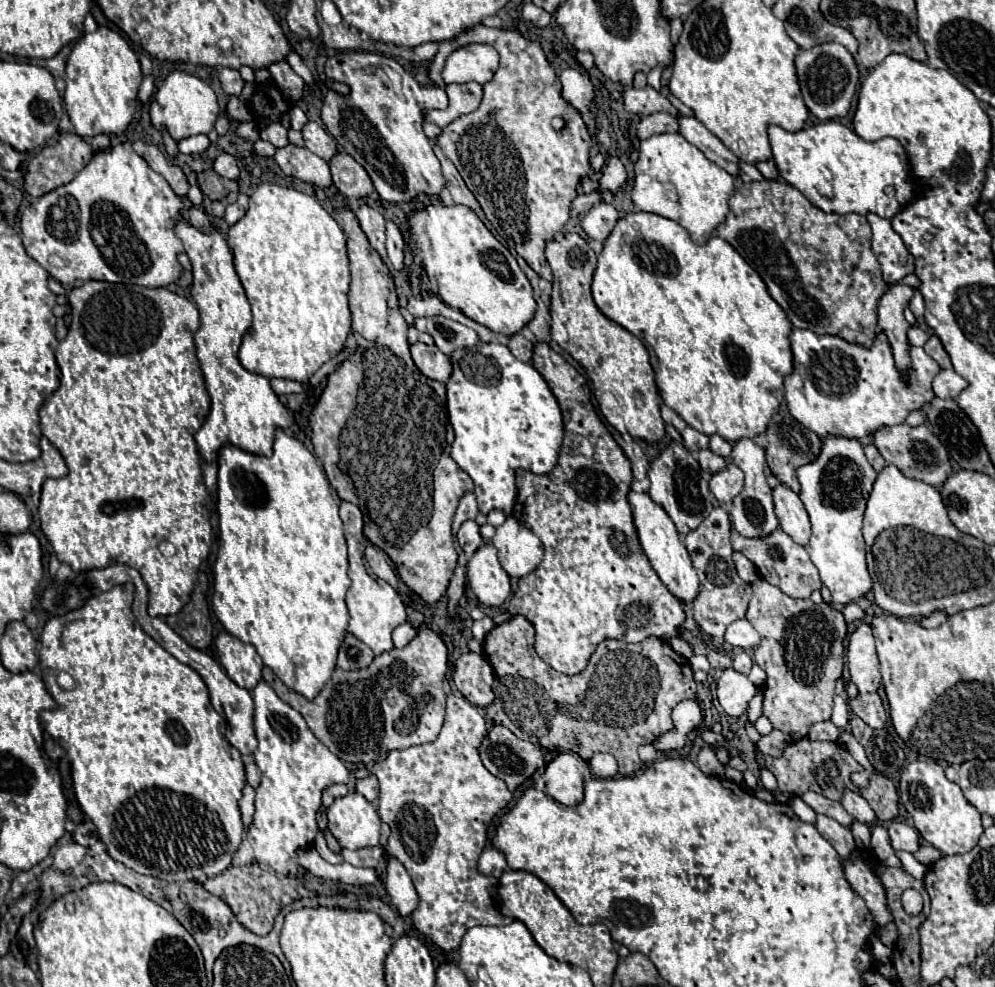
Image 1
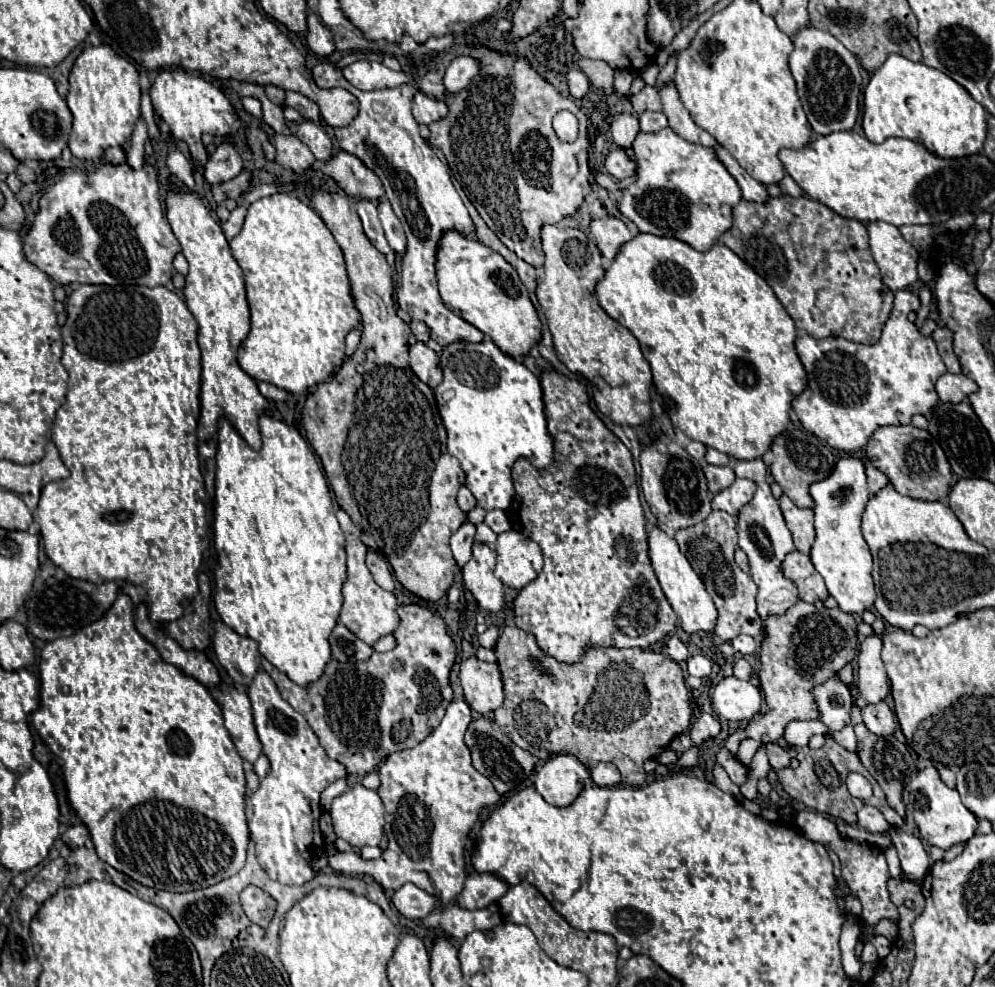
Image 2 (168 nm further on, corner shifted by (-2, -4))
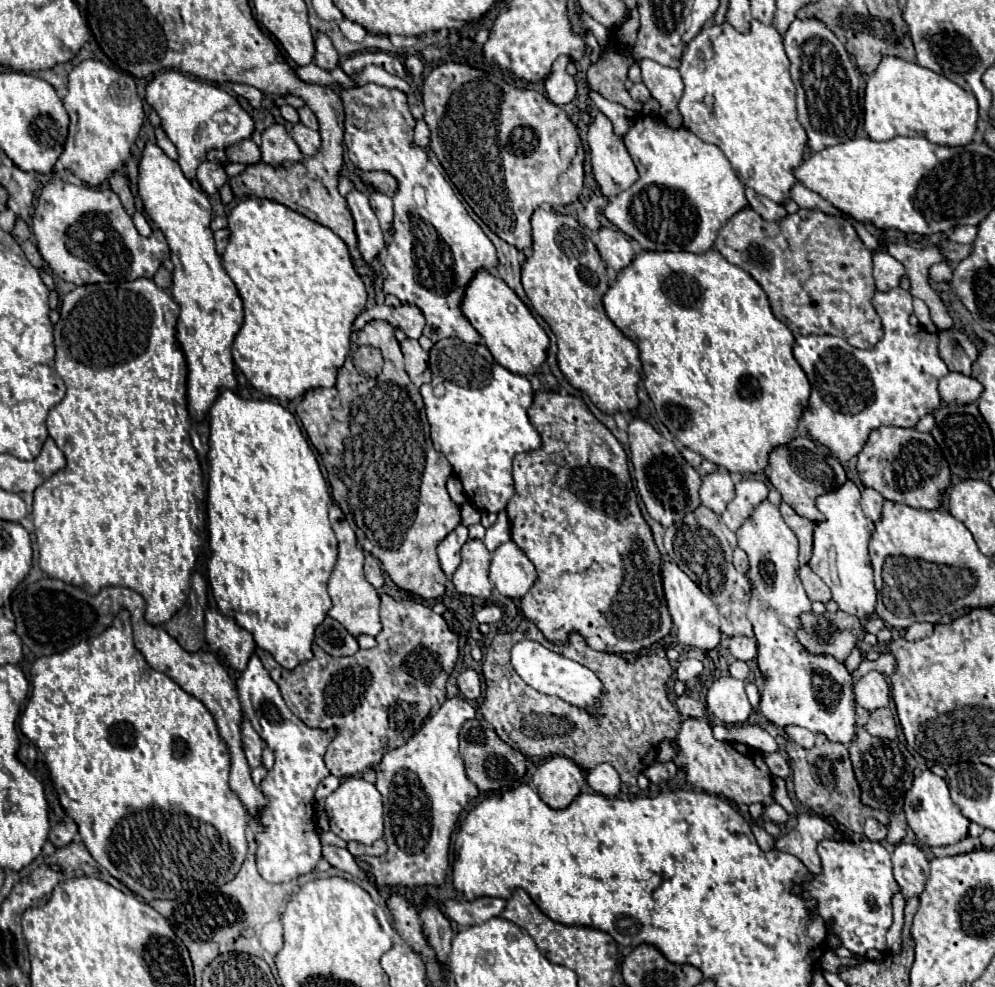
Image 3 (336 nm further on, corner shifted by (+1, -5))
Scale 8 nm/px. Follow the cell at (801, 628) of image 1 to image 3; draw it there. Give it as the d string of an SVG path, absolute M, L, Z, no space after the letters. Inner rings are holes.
M842 610L828 614L802 614L802 630L798 640L814 654L830 654L836 660L846 660L850 650L856 646L858 634L854 632L858 618Z

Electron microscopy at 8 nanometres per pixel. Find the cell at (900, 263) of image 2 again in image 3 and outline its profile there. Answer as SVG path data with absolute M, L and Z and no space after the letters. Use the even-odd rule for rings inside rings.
M884 250L874 252L874 280L878 292L888 292L900 284L900 278L904 276L904 266L886 254Z

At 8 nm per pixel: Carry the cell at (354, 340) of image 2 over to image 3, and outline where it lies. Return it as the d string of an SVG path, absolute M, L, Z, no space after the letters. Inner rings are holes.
M402 304L398 308L390 308L390 306L374 306L364 310L356 322L354 322L354 330L360 330L366 322L370 320L386 320L390 322L394 328L400 328L408 338L420 338L422 330L424 330L424 314L420 312L420 308L410 306L410 304Z

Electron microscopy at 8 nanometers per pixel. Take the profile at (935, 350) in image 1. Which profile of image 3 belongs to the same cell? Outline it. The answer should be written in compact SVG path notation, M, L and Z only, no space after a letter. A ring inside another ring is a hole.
M960 330L940 332L938 338L940 338L940 356L948 364L948 368L952 372L968 376L972 372L972 364L978 358L976 344Z

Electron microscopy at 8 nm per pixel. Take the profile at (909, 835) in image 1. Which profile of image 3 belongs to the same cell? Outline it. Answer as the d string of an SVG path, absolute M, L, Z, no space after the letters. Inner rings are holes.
M900 842L892 852L892 862L894 862L894 878L902 888L904 900L920 896L930 872L924 852L916 844Z

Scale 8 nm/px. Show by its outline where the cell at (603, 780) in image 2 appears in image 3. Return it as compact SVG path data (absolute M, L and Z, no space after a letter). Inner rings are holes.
M598 764L586 776L590 788L602 796L618 796L620 794L620 776L610 764Z

